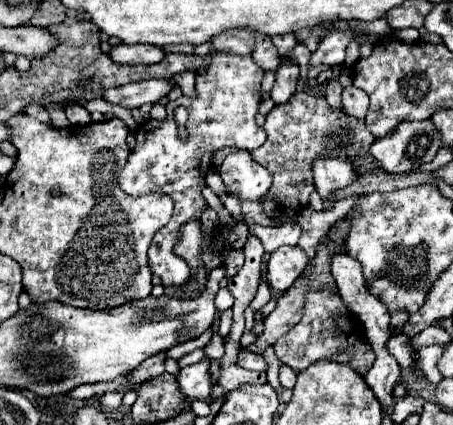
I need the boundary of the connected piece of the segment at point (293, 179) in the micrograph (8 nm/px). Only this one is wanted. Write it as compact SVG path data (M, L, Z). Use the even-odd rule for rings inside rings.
M296 92L290 102L282 106L274 106L274 110L266 116L264 130L268 134L266 142L252 152L252 158L262 164L272 174L272 186L264 200L272 200L280 210L302 210L308 206L310 194L314 192L312 182L312 164L316 158L342 158L352 162L354 170L374 172L380 168L378 160L370 158L370 146L374 144L374 136L366 128L364 120L350 118L344 110L330 110L326 106L324 94L308 94ZM288 206L288 208L284 208Z

